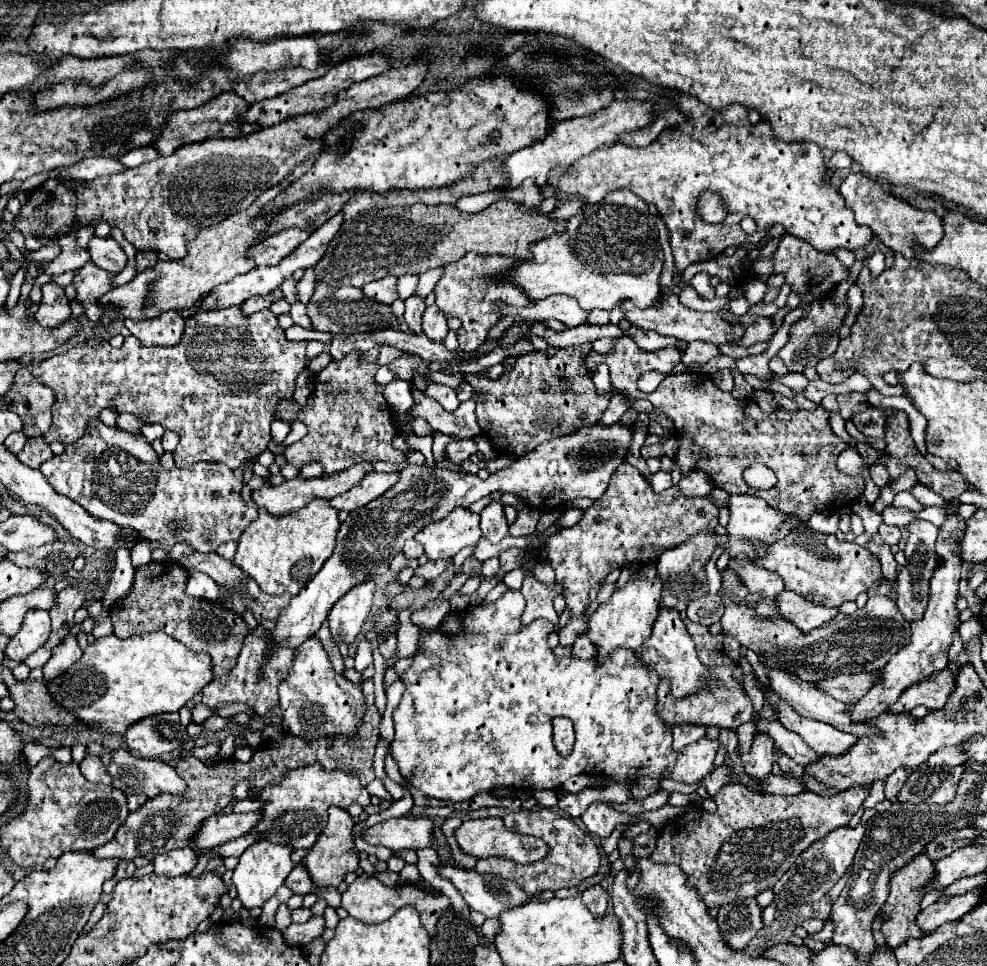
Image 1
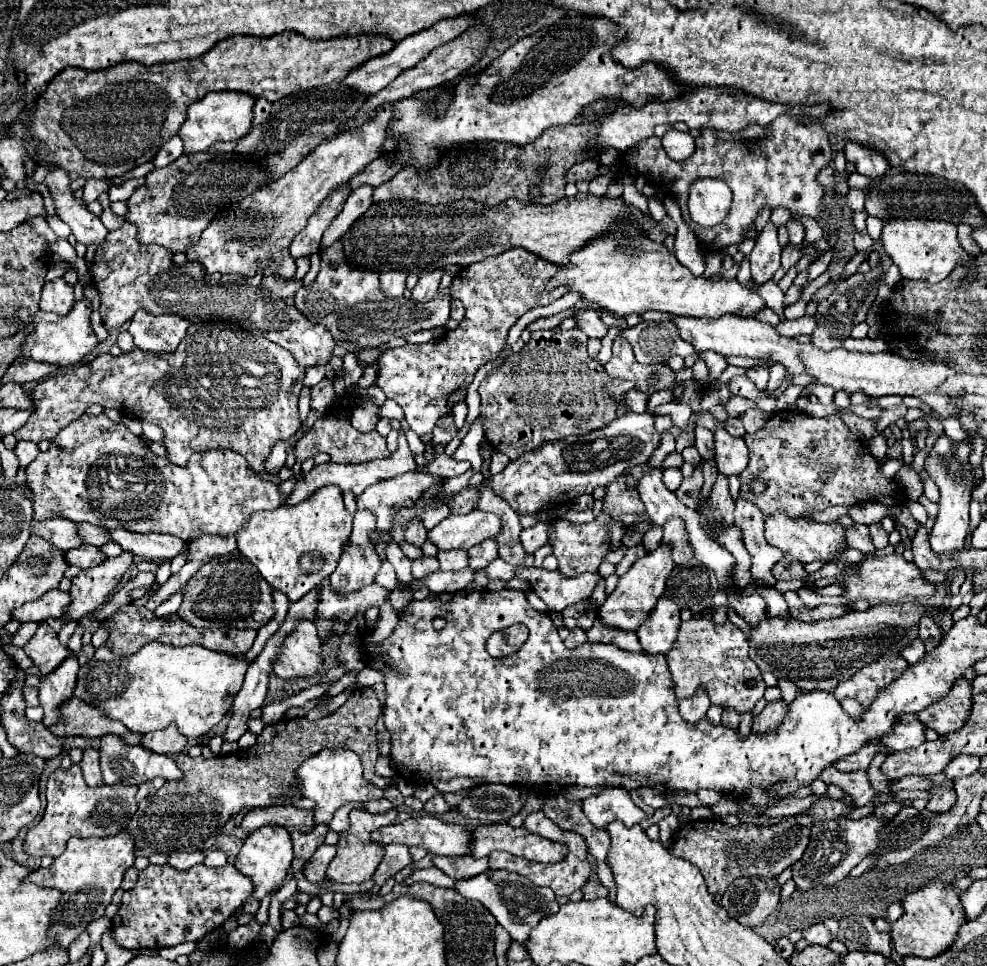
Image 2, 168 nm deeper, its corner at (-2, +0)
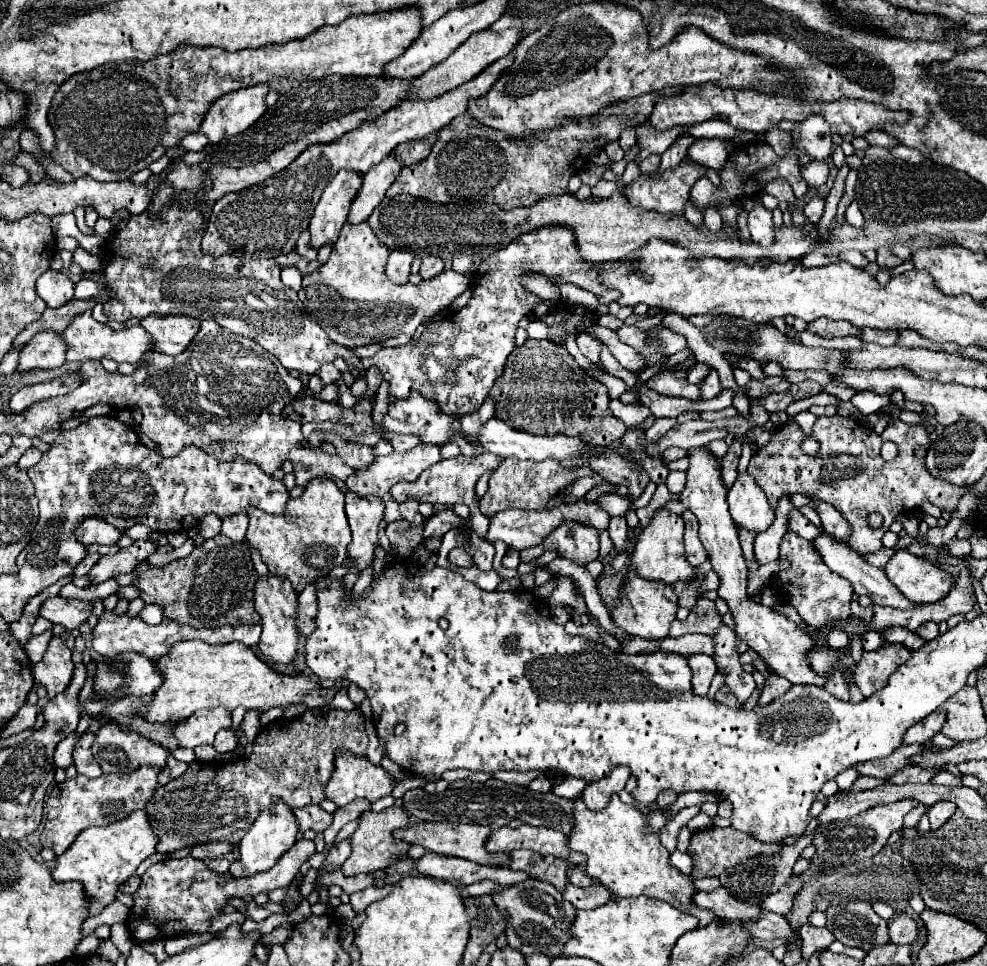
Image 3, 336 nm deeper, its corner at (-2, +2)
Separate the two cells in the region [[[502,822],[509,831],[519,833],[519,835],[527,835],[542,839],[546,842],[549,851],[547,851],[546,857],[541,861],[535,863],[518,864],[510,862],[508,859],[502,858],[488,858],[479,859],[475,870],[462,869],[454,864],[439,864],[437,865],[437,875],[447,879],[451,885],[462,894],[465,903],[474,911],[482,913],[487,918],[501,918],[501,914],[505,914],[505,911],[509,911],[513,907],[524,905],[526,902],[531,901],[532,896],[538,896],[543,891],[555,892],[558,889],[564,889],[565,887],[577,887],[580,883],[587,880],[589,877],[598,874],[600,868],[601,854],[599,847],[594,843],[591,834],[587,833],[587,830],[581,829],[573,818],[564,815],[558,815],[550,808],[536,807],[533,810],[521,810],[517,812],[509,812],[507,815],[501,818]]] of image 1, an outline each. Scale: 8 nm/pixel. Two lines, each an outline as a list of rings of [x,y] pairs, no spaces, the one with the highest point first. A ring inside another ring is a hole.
[[[536,807],[529,811],[521,810],[515,813],[510,811],[501,819],[509,831],[542,839],[549,847],[549,851],[541,861],[527,864],[518,864],[502,858],[479,859],[475,868],[476,872],[507,879],[532,896],[538,896],[543,891],[555,892],[565,887],[577,887],[584,880],[598,874],[601,851],[594,843],[591,834],[574,823],[573,818],[564,813],[558,815],[550,808]]]
[[[439,864],[437,865],[437,875],[447,879],[451,885],[462,894],[465,903],[474,911],[482,913],[487,918],[501,918],[501,914],[505,914],[505,911],[509,911],[513,907],[524,905],[526,902],[531,901],[532,895],[526,894],[522,887],[516,885],[514,882],[510,882],[502,877],[481,874],[476,870],[462,869],[454,864]]]

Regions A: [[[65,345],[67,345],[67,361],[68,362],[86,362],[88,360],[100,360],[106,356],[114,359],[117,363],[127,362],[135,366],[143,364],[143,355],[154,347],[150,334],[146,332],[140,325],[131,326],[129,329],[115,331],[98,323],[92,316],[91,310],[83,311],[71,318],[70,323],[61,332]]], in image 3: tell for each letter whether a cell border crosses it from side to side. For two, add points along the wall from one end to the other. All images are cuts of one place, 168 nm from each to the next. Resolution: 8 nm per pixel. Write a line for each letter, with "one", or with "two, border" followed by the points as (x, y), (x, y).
A: one

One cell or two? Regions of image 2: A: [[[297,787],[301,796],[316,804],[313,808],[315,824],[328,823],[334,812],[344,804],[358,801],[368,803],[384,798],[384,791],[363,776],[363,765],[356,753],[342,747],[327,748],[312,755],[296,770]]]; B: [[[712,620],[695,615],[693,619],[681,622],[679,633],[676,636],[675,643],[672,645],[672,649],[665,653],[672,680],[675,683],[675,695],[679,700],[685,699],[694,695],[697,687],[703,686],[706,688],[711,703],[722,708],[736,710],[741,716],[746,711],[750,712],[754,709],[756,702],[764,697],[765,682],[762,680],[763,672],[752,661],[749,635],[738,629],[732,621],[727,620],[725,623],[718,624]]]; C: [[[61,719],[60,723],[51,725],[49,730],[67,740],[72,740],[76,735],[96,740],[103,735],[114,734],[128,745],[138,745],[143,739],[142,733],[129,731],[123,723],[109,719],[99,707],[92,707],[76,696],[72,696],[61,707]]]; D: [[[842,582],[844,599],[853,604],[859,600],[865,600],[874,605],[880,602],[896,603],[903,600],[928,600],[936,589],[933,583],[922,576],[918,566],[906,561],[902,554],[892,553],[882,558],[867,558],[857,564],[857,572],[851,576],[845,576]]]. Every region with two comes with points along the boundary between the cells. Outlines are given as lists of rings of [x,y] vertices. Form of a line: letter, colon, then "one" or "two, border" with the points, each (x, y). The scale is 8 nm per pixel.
A: one
B: one
C: one
D: one

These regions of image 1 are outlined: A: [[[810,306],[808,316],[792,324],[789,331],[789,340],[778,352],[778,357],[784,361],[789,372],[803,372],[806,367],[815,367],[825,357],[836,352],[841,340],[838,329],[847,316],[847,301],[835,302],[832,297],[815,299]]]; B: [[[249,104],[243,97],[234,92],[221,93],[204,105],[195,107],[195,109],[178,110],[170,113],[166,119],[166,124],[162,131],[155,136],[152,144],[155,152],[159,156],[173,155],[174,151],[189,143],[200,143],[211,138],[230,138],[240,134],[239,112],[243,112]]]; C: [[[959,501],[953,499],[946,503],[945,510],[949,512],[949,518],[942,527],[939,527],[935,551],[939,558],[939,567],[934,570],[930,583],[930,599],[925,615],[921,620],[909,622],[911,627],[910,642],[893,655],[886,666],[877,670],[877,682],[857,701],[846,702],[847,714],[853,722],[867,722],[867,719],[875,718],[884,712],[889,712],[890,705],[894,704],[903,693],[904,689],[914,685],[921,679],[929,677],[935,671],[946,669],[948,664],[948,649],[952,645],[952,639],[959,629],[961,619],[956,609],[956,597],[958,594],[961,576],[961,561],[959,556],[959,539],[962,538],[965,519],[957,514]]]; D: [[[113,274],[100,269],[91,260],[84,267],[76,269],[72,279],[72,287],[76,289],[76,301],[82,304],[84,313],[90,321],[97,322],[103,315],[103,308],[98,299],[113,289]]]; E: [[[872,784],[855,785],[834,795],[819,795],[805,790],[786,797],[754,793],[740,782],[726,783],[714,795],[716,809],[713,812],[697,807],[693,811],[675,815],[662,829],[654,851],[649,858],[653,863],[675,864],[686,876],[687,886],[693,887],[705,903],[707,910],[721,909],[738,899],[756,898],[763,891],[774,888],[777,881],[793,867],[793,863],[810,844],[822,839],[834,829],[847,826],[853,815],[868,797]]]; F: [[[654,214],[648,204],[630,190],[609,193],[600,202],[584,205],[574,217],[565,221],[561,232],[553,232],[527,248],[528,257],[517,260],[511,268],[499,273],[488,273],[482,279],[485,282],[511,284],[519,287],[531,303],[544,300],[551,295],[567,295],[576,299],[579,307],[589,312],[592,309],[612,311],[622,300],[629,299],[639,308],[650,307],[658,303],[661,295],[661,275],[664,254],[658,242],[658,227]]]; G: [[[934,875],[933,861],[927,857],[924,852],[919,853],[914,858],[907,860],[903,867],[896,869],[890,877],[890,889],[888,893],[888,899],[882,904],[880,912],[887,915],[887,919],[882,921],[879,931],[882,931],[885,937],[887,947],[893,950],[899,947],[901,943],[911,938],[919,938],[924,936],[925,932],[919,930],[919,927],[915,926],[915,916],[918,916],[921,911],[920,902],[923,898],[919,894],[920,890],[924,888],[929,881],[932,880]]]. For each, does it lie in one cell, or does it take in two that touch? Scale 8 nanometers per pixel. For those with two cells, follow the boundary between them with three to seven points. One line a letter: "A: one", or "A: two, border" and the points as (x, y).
A: one
B: one
C: one
D: one
E: one
F: one
G: one

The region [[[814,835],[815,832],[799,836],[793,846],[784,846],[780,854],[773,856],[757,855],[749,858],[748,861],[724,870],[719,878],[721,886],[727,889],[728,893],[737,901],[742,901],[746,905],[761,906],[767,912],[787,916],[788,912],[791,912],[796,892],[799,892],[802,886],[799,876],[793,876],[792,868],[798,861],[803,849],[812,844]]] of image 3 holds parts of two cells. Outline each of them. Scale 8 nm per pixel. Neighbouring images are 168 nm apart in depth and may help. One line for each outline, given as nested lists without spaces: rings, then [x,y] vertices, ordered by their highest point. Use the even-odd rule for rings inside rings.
[[[815,832],[811,834],[803,834],[793,846],[784,846],[780,854],[773,856],[757,855],[756,857],[749,858],[748,861],[736,864],[736,866],[724,870],[720,874],[720,884],[728,893],[735,897],[737,901],[742,901],[746,905],[761,906],[765,897],[777,893],[779,889],[783,889],[792,877],[792,868],[798,861],[799,856],[803,849],[812,844]]]
[[[799,876],[789,877],[788,883],[783,889],[779,889],[777,893],[765,897],[761,907],[767,912],[787,916],[791,912],[793,900],[795,900],[796,892],[799,892],[802,882]]]

